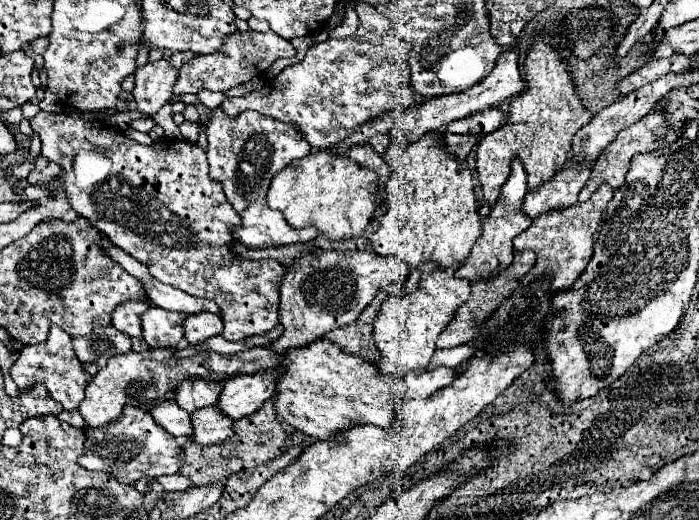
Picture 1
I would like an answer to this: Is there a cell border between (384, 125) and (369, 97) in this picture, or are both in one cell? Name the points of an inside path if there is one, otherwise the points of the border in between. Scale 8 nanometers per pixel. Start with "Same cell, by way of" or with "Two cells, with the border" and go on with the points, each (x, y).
Two cells, with the border (331, 150), (344, 140), (348, 140), (361, 125), (369, 124), (388, 112), (407, 110), (418, 102)

